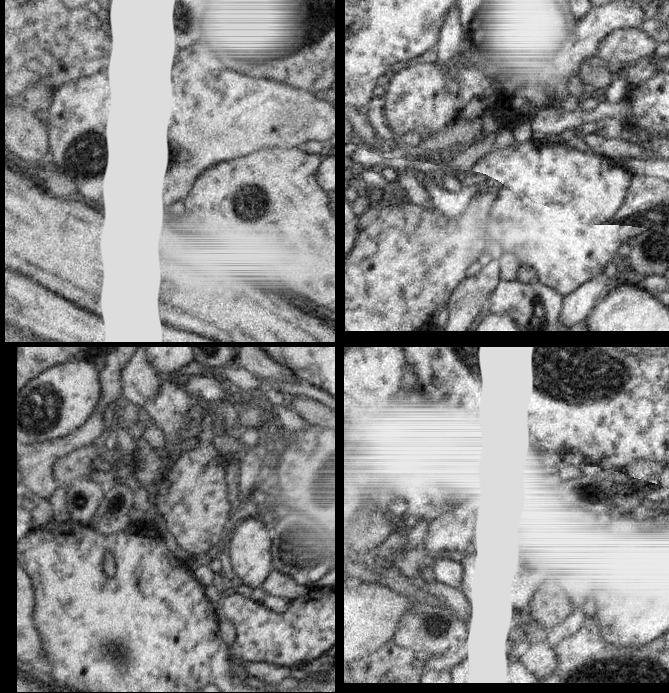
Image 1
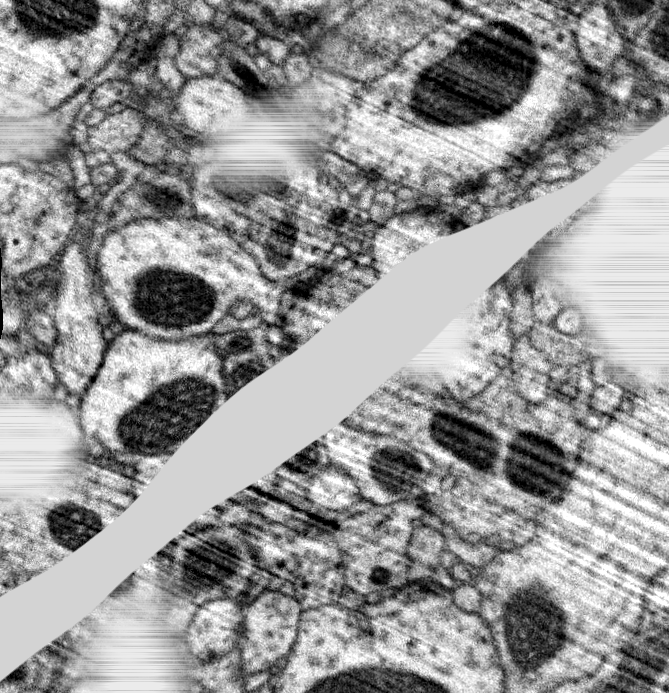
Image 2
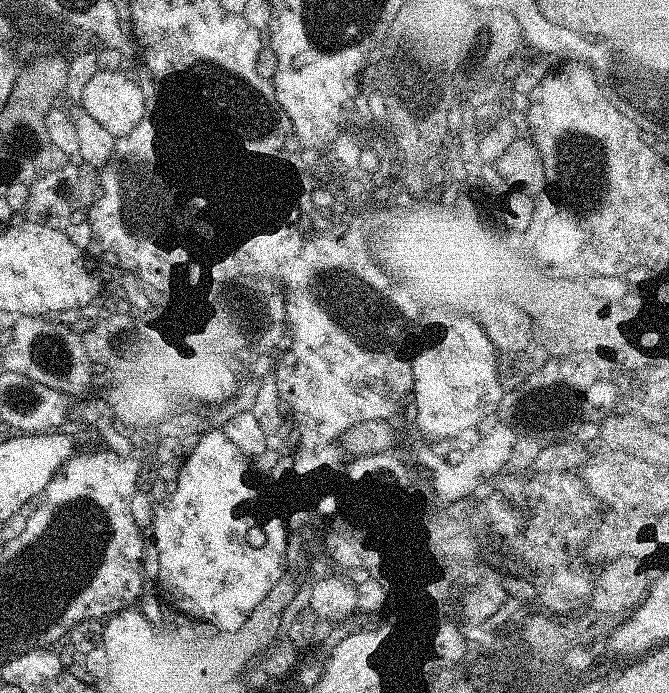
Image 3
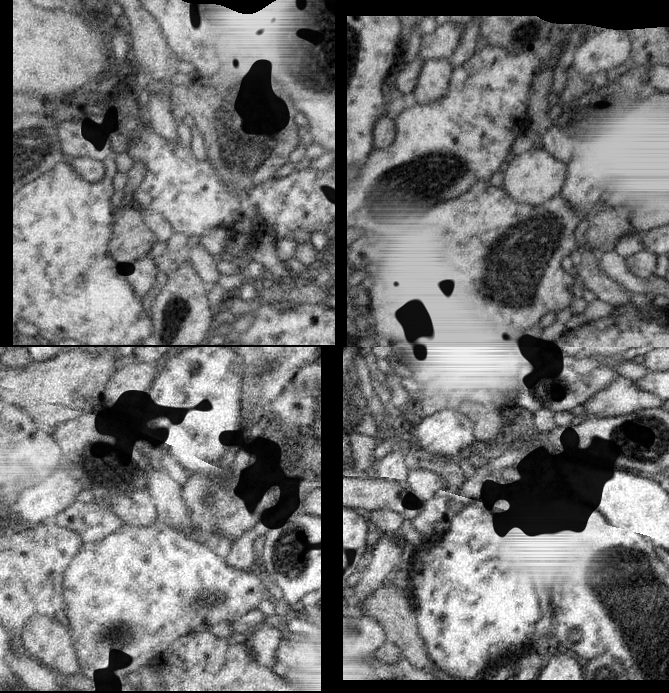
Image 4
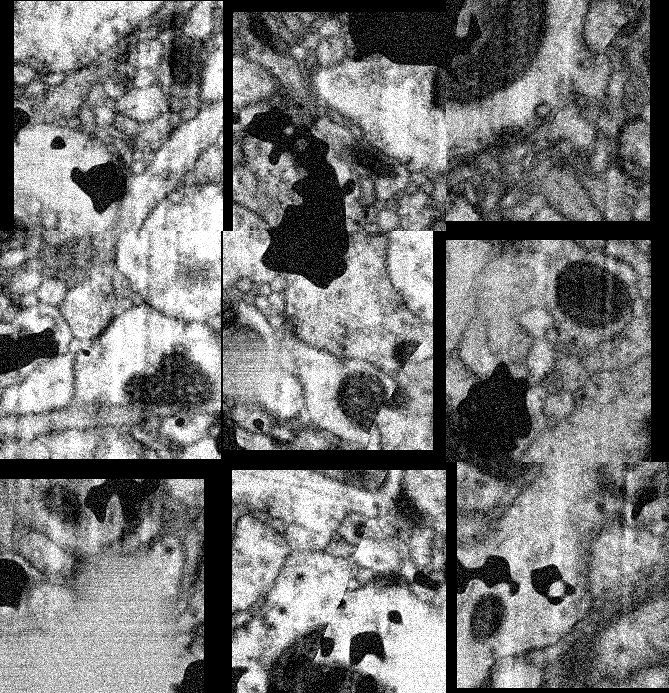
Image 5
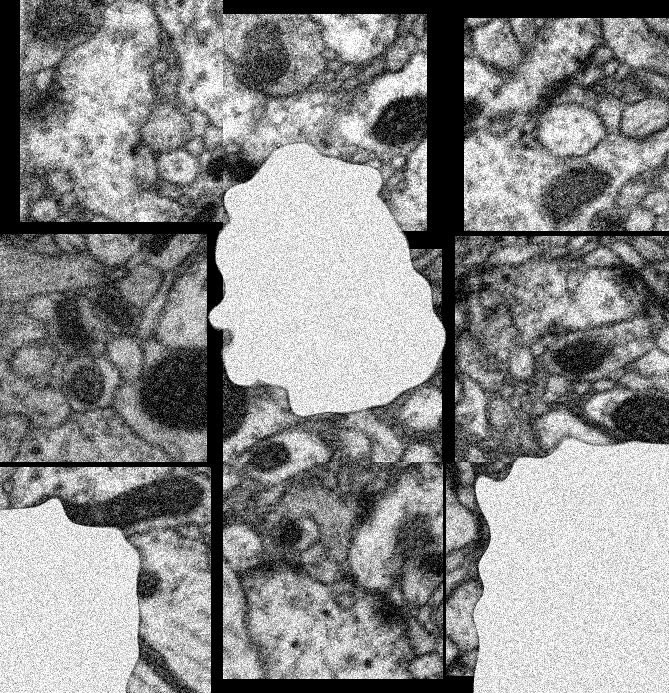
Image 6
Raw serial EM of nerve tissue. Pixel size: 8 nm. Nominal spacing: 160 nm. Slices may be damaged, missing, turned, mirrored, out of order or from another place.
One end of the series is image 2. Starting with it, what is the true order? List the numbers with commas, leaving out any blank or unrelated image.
2, 5, 1, 6, 4, 3

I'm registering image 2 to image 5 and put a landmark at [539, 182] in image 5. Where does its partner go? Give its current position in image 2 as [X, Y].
[561, 170]

